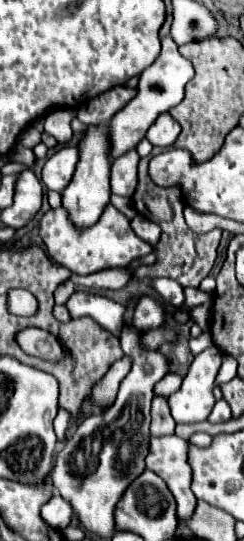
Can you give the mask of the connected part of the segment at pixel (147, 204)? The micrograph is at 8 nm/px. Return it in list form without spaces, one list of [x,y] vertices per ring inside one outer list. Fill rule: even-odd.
[[[153,148],[153,152],[147,158],[141,158],[139,162],[139,186],[137,192],[133,196],[133,202],[141,202],[137,204],[139,212],[143,216],[147,216],[151,222],[159,224],[163,230],[163,238],[157,242],[155,252],[159,256],[159,262],[153,266],[137,266],[137,278],[173,278],[177,280],[181,286],[191,286],[191,288],[199,288],[199,282],[211,272],[215,256],[217,256],[217,246],[221,240],[221,230],[215,228],[207,234],[195,234],[193,230],[189,230],[189,226],[185,224],[183,212],[181,212],[181,192],[179,188],[161,188],[157,184],[153,184],[153,180],[149,178],[147,166],[151,156],[159,154],[161,148]]]

